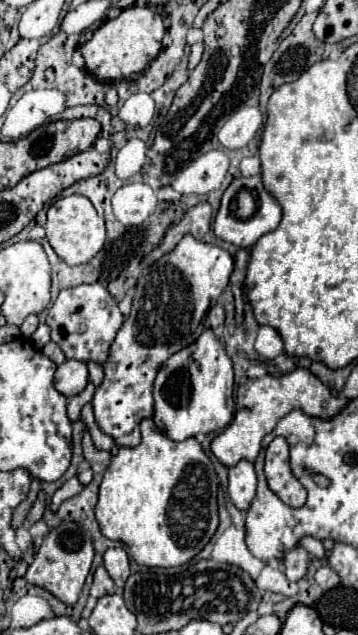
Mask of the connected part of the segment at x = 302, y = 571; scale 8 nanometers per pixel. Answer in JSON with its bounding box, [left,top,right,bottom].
[281,546,309,580]

